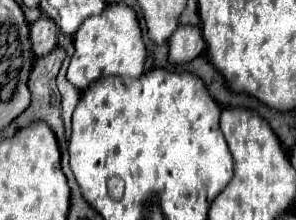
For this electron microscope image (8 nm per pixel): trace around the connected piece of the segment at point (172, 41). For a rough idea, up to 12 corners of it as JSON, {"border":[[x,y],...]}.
{"border":[[177,26],[169,38],[169,62],[183,64],[205,48],[201,30]]}

